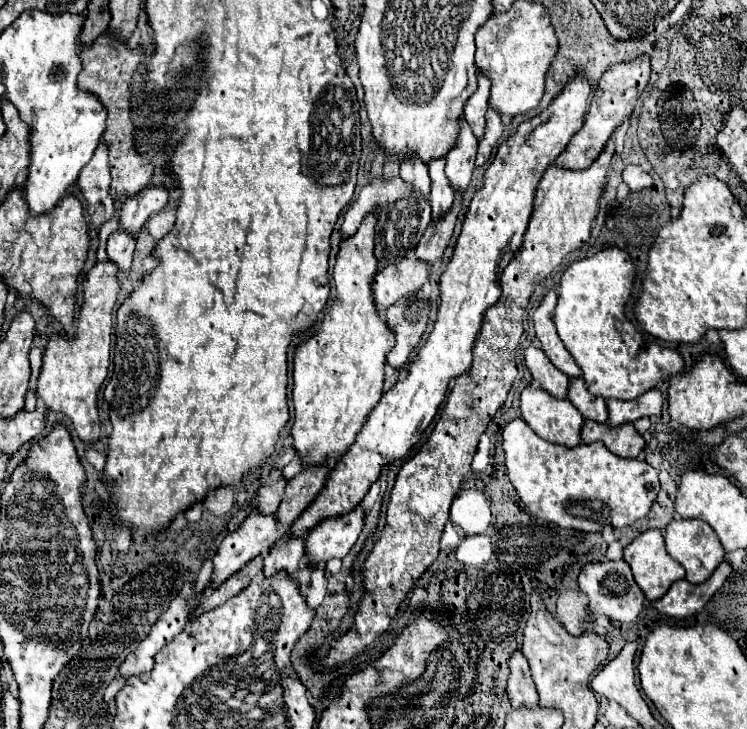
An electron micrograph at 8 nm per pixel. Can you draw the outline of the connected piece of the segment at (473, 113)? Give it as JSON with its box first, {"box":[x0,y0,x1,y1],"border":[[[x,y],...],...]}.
{"box":[464,76,490,140],"border":[[[478,76],[478,90],[464,108],[464,118],[478,140],[482,140],[484,136],[484,114],[488,110],[488,92],[490,92],[490,80],[486,76]]]}

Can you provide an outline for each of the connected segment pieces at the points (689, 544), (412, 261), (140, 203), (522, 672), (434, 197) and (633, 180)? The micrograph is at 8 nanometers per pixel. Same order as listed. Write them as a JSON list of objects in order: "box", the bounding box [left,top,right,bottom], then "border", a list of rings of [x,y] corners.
[{"box":[664,520,724,584],"border":[[[672,520],[664,530],[664,538],[668,554],[684,566],[686,580],[692,584],[702,584],[704,580],[708,580],[708,576],[724,560],[724,548],[716,532],[704,520]]]},{"box":[372,254,430,312],"border":[[[412,254],[400,260],[398,264],[386,266],[372,280],[376,310],[384,312],[402,298],[418,292],[422,284],[428,282],[428,274],[430,274],[430,266],[416,260]]]},{"box":[120,188,168,236],"border":[[[144,188],[134,198],[128,198],[120,204],[120,230],[128,232],[130,236],[138,236],[146,220],[160,212],[168,202],[168,190],[166,188]]]},{"box":[506,652,538,708],"border":[[[514,652],[514,656],[510,658],[510,678],[506,692],[512,708],[534,708],[538,704],[538,692],[522,652]]]},{"box":[428,158,454,222],"border":[[[444,158],[432,160],[428,164],[428,172],[432,178],[432,194],[430,194],[430,206],[432,206],[432,222],[440,220],[446,212],[452,210],[454,204],[454,192],[448,184],[448,178],[444,174]]]},{"box":[622,166,652,192],"border":[[[626,166],[622,178],[632,192],[642,192],[644,188],[652,186],[652,176],[644,172],[640,166]]]}]

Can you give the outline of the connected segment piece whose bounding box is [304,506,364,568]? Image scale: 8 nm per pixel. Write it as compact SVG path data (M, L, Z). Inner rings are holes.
M360 506L344 516L322 520L306 536L306 564L318 568L326 564L330 558L344 558L356 544L362 528L364 512L360 510Z

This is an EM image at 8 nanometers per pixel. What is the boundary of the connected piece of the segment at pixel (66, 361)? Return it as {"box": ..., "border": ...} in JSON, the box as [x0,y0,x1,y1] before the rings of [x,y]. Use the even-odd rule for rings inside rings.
{"box":[36,262,120,442],"border":[[[98,262],[86,274],[82,282],[84,300],[80,306],[74,338],[54,336],[48,342],[44,350],[42,370],[38,376],[36,396],[42,400],[48,412],[60,412],[68,416],[82,442],[96,442],[100,438],[96,396],[108,376],[110,366],[114,302],[120,294],[120,280],[116,278],[116,274],[118,270],[112,262]]]}

